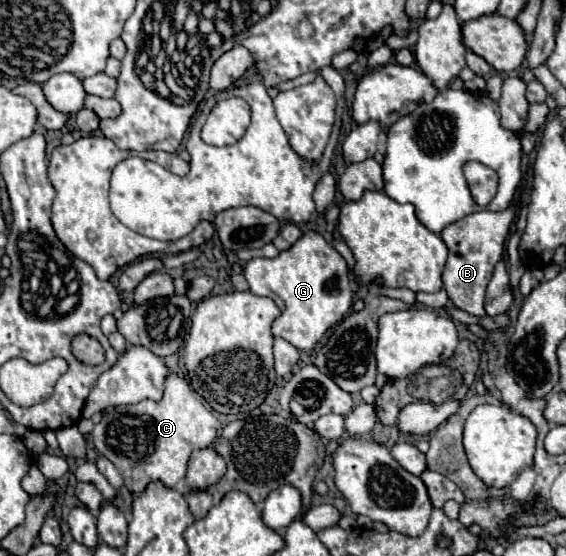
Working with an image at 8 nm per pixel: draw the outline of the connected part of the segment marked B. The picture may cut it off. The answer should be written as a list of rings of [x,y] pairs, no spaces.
[[[514,204],[502,212],[488,212],[488,210],[476,212],[476,214],[470,214],[466,218],[446,226],[440,232],[444,244],[450,250],[448,262],[442,272],[444,290],[448,292],[448,298],[452,300],[452,304],[458,306],[460,310],[466,310],[468,314],[474,314],[474,316],[486,314],[484,312],[484,292],[492,278],[492,270],[494,270],[496,262],[502,258],[504,242],[510,234],[510,226],[516,218],[516,212],[518,212],[518,204]]]

